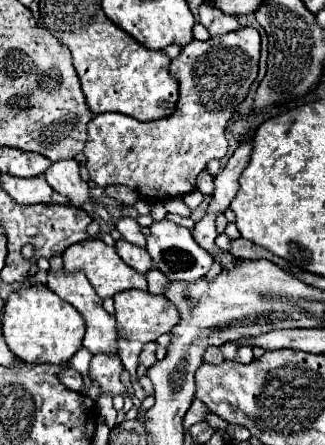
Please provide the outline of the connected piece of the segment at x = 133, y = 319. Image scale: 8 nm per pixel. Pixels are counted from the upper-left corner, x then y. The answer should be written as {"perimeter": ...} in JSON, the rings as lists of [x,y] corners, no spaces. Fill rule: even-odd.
{"perimeter":[[[130,289],[126,293],[114,295],[114,307],[116,307],[116,333],[118,333],[118,355],[122,355],[122,365],[130,373],[130,381],[134,385],[134,397],[144,401],[146,391],[142,389],[138,377],[136,377],[136,365],[138,365],[138,355],[142,347],[150,341],[156,341],[156,337],[168,333],[178,321],[178,309],[164,297],[164,295],[152,295],[148,291],[138,291]]]}

